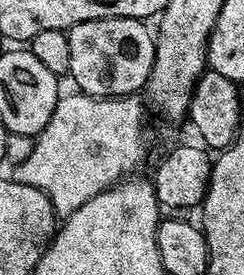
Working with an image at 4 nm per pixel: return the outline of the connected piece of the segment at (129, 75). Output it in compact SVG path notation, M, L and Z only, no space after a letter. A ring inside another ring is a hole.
M99 18L70 27L66 32L70 46L67 73L76 81L75 89L91 98L139 95L147 85L156 51L156 40L148 25L138 18Z

